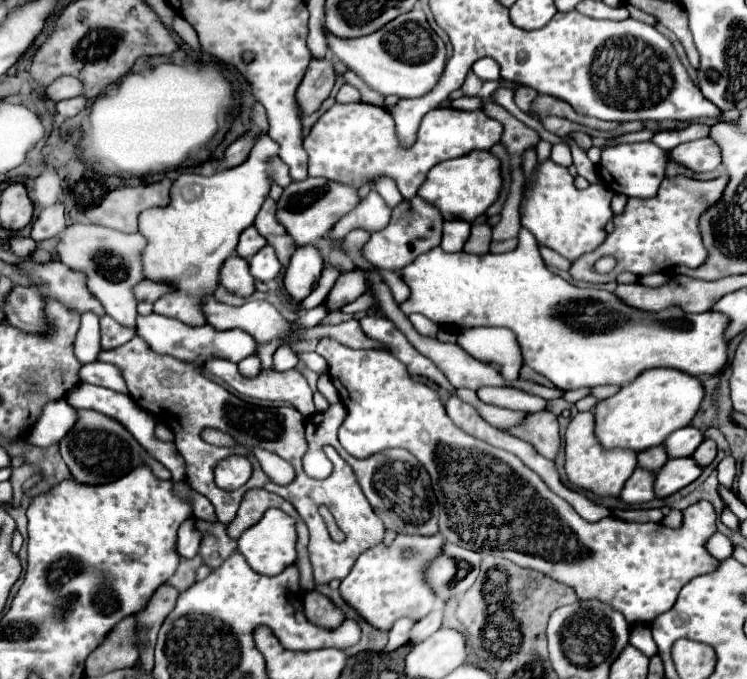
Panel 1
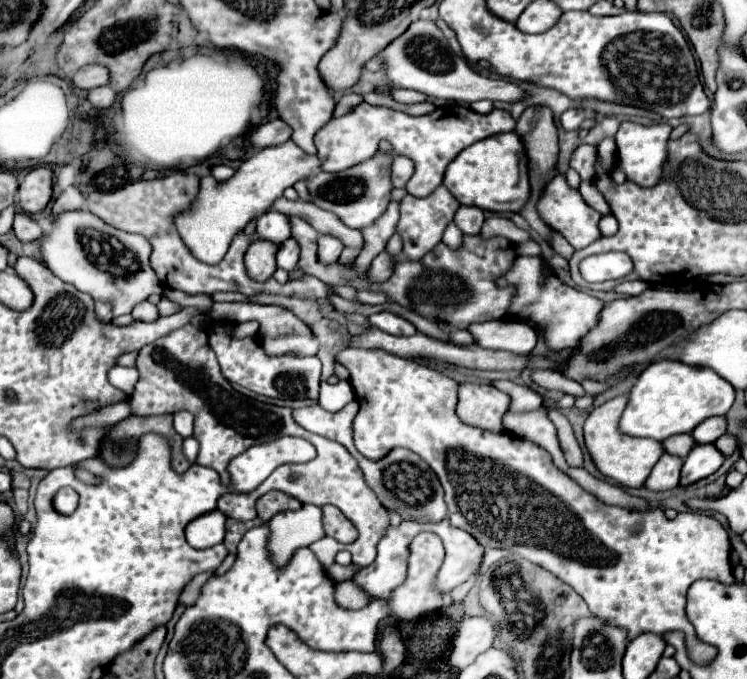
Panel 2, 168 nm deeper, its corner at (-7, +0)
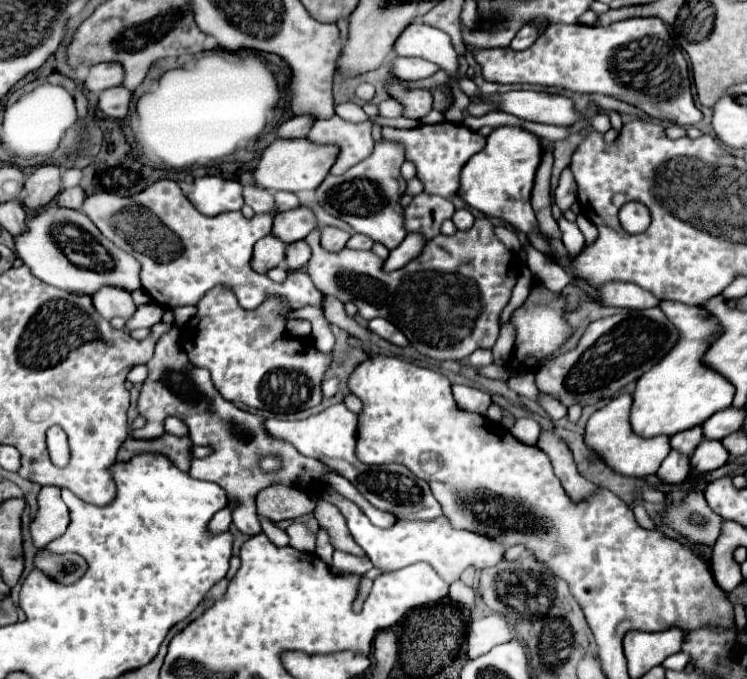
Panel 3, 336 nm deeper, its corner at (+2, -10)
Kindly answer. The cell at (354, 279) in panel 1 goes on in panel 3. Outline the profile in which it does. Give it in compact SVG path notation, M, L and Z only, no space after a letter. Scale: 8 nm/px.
M408 234L398 248L390 250L390 258L384 260L382 270L384 270L384 272L392 272L392 270L402 268L404 264L408 264L410 260L414 260L414 258L422 252L424 244L426 244L426 240L424 240L420 234Z

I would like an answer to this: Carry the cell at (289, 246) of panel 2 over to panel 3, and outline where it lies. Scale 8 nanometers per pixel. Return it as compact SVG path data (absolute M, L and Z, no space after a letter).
M304 240L300 242L292 242L288 248L286 248L286 258L284 258L284 266L288 272L292 270L298 270L298 268L304 268L304 264L308 262L310 258L310 248Z

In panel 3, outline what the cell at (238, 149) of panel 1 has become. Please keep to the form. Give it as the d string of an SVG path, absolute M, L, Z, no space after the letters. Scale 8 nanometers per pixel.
M294 116L286 122L280 122L276 128L276 138L304 138L312 126L310 116Z

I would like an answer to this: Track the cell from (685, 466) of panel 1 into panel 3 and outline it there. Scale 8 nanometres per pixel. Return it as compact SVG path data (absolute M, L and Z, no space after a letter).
M702 440L694 454L690 456L690 476L700 476L718 470L728 460L730 456L720 440Z

